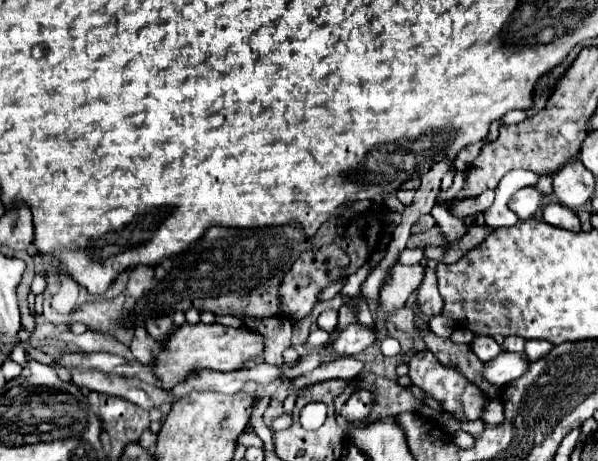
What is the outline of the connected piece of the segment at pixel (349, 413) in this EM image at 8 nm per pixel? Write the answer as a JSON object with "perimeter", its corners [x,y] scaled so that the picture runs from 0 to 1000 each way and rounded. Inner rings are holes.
{"perimeter":[[[597,844],[574,879],[570,887],[570,900],[580,909],[580,913],[610,913],[614,900],[620,896],[620,852],[617,848],[607,848],[607,844]]]}

